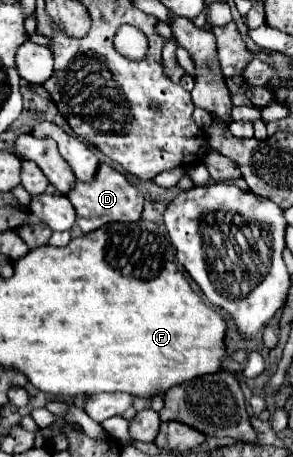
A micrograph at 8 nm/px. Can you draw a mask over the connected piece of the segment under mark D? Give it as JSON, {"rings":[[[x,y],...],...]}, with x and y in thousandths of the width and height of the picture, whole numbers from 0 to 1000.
{"rings":[[[341,357],[328,383],[307,396],[259,392],[239,418],[225,422],[225,431],[246,440],[259,457],[259,492],[287,510],[321,505],[375,484],[471,484],[485,466],[485,449],[491,449],[485,422],[457,405],[444,405],[410,374],[382,370],[362,357]]]}

